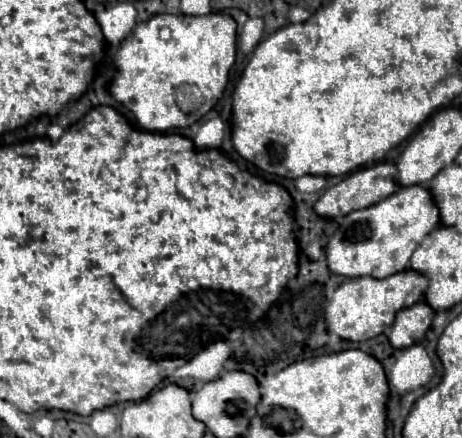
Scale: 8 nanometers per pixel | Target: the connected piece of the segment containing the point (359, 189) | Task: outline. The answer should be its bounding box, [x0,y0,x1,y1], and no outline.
[314,162,396,218]

